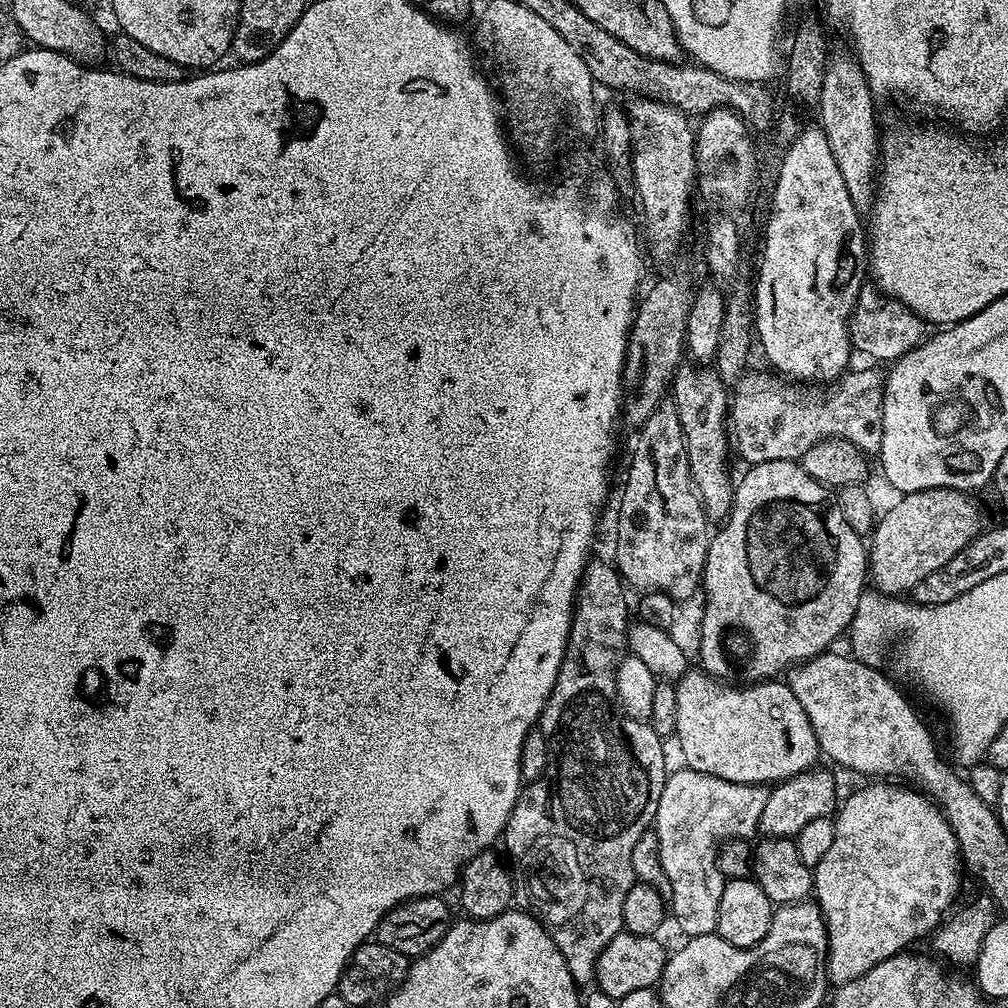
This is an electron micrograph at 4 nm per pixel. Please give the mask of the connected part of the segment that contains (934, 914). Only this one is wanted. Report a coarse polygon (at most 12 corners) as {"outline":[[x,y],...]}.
{"outline":[[923,791],[843,797],[814,870],[828,978],[862,978],[957,903]]}

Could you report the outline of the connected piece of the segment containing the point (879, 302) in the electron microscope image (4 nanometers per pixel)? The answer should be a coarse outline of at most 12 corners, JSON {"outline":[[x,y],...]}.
{"outline":[[865,286],[848,319],[857,353],[891,362],[924,343],[926,321]]}

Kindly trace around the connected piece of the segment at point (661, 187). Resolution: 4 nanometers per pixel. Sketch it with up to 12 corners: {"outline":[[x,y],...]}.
{"outline":[[626,105],[630,165],[652,252],[684,244],[696,133],[682,109]]}

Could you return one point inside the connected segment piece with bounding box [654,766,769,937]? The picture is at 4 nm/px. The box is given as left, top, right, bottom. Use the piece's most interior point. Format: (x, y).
(698, 813)

